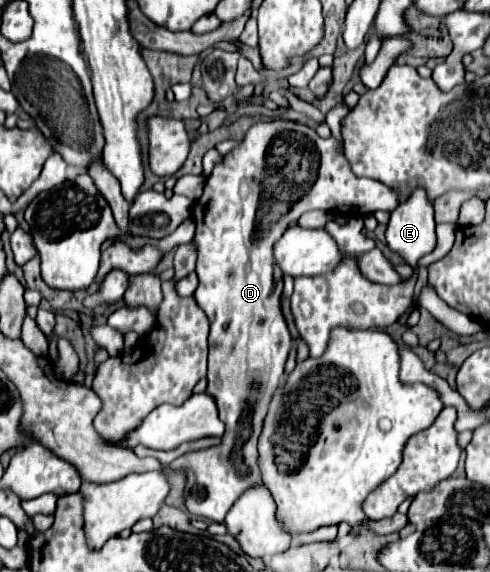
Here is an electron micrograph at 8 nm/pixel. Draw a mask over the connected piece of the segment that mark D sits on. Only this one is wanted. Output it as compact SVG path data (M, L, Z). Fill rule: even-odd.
M288 119L274 121L258 121L254 123L244 139L234 147L228 155L224 155L212 169L206 179L206 187L200 199L194 201L194 223L196 235L194 243L198 245L198 289L194 293L200 309L210 317L210 337L208 337L208 389L218 405L220 419L226 425L226 433L222 437L222 445L202 449L196 453L186 453L178 457L170 469L186 469L188 485L186 485L186 509L192 515L204 517L208 521L222 523L226 513L232 509L238 497L256 485L262 483L262 471L258 471L258 437L262 433L262 421L266 419L272 395L276 393L284 365L288 361L288 353L292 349L292 335L286 327L280 295L282 281L274 283L272 267L272 245L282 237L282 233L300 219L302 213L312 209L324 209L330 213L344 213L348 217L360 215L366 217L374 211L392 211L398 207L398 195L376 179L356 177L350 169L350 163L344 155L342 139L322 139L316 129Z

